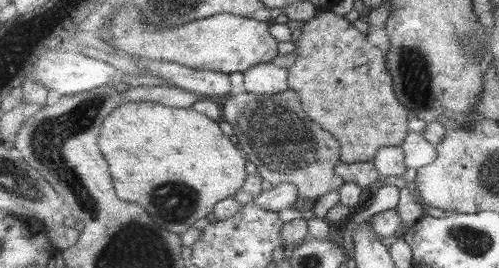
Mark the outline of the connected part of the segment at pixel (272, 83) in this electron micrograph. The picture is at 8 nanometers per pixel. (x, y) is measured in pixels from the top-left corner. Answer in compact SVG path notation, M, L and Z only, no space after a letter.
M263 63L244 73L242 90L256 94L274 94L290 88L289 68Z

